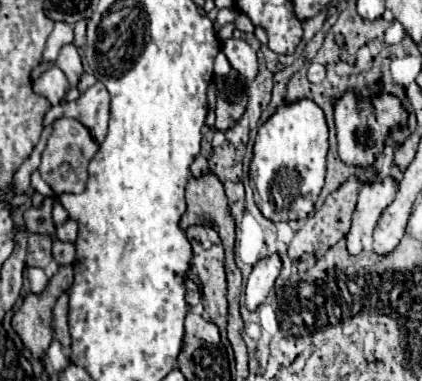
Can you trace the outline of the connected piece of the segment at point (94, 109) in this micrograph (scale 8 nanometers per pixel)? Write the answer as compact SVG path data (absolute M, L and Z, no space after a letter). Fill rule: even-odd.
M95 82L87 88L75 102L55 104L43 118L43 126L49 126L55 118L71 116L77 118L85 128L89 128L93 140L101 144L107 135L107 120L109 120L109 92L101 82Z

